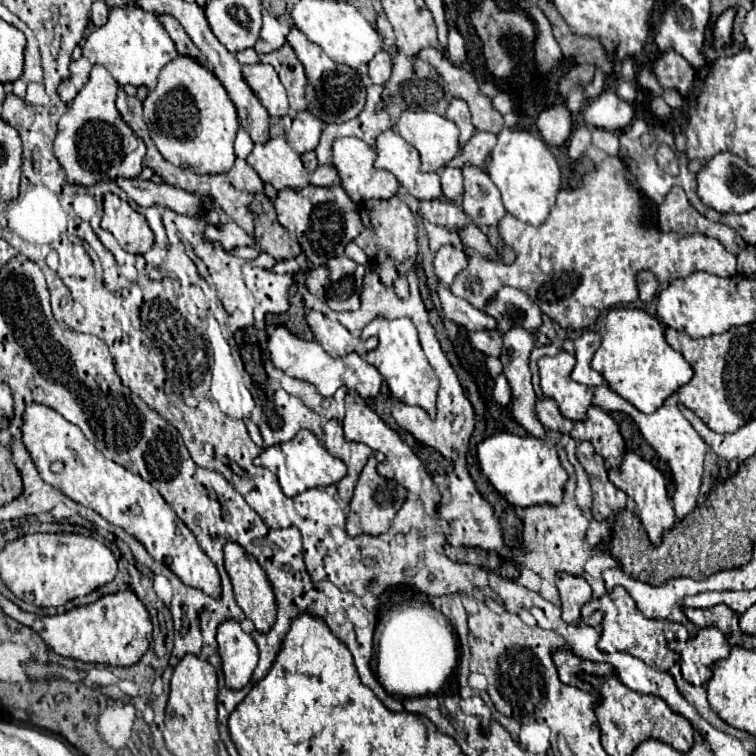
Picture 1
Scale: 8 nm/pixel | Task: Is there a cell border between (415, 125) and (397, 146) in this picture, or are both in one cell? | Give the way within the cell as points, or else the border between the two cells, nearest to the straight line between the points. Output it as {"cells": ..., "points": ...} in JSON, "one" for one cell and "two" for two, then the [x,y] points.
{"cells":"two","points":[[394,128],[410,146],[416,148],[420,153],[420,170],[425,173],[439,173]]}

